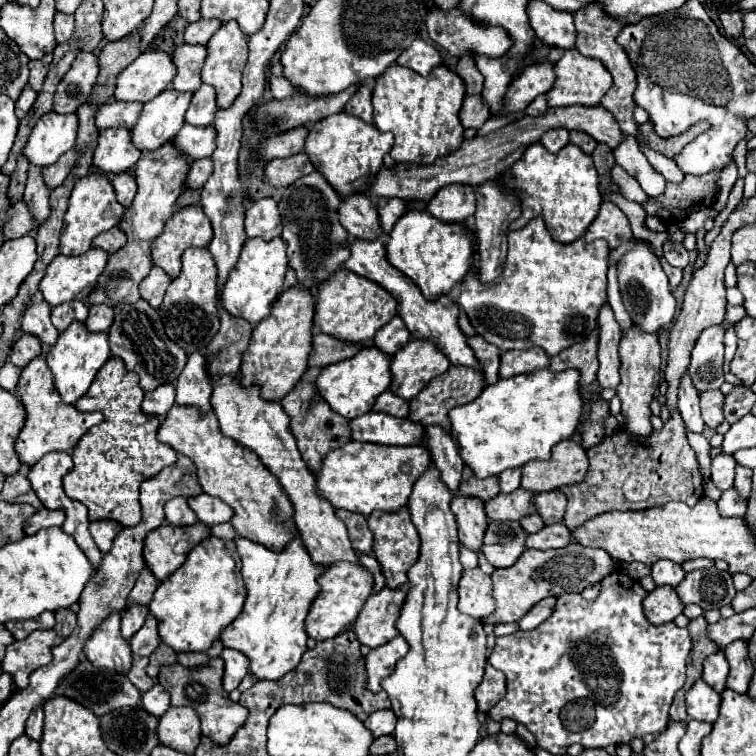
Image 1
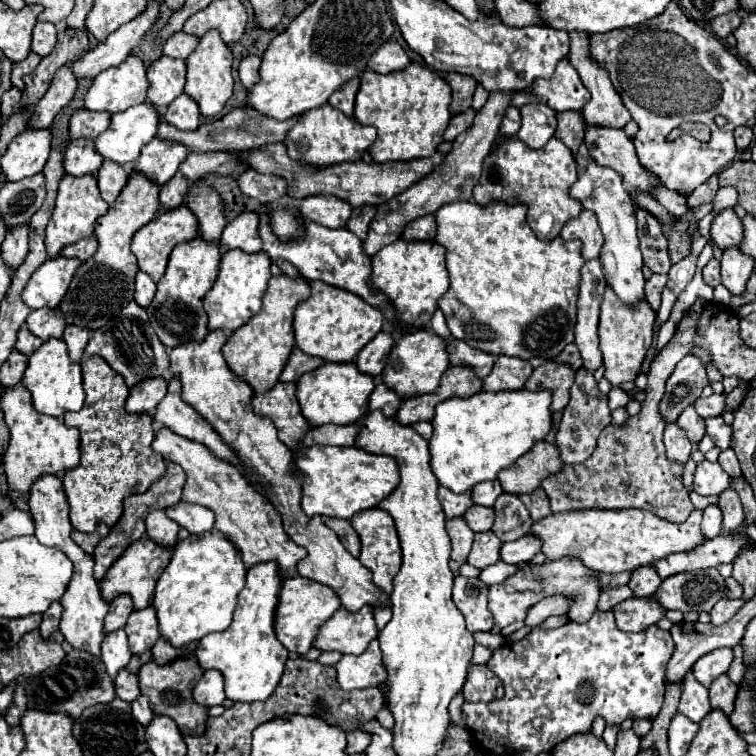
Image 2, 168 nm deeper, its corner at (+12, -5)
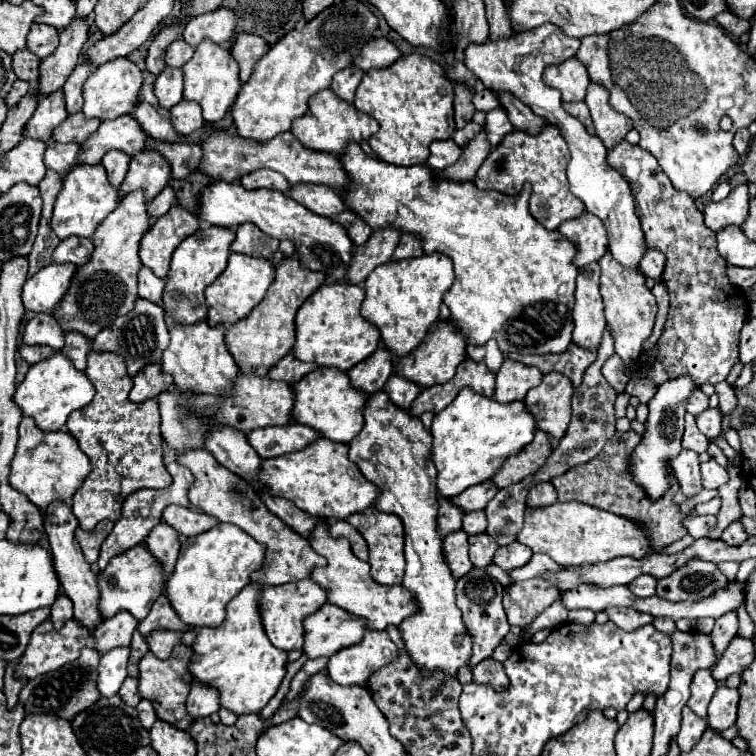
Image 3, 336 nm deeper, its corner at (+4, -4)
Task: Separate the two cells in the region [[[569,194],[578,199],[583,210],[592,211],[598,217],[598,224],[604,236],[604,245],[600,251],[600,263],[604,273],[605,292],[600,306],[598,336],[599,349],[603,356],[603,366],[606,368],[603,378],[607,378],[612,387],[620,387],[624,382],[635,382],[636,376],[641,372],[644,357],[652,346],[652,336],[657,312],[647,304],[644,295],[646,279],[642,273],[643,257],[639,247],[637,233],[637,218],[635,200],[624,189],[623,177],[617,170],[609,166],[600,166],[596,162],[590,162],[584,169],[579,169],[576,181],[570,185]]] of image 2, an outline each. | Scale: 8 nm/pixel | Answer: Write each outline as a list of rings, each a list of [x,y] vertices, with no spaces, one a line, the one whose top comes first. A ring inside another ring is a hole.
[[[593,161],[586,168],[579,169],[576,181],[570,185],[569,194],[578,199],[583,210],[592,211],[598,217],[605,240],[599,259],[607,286],[625,305],[637,305],[645,299],[644,286],[647,280],[642,273],[643,257],[637,233],[636,202],[624,189],[623,177],[617,170]]]
[[[605,286],[600,306],[598,336],[599,349],[606,368],[603,378],[607,378],[612,387],[620,387],[624,382],[635,382],[641,372],[644,357],[652,346],[652,336],[657,312],[647,304],[646,300],[637,305],[625,305],[612,289]]]

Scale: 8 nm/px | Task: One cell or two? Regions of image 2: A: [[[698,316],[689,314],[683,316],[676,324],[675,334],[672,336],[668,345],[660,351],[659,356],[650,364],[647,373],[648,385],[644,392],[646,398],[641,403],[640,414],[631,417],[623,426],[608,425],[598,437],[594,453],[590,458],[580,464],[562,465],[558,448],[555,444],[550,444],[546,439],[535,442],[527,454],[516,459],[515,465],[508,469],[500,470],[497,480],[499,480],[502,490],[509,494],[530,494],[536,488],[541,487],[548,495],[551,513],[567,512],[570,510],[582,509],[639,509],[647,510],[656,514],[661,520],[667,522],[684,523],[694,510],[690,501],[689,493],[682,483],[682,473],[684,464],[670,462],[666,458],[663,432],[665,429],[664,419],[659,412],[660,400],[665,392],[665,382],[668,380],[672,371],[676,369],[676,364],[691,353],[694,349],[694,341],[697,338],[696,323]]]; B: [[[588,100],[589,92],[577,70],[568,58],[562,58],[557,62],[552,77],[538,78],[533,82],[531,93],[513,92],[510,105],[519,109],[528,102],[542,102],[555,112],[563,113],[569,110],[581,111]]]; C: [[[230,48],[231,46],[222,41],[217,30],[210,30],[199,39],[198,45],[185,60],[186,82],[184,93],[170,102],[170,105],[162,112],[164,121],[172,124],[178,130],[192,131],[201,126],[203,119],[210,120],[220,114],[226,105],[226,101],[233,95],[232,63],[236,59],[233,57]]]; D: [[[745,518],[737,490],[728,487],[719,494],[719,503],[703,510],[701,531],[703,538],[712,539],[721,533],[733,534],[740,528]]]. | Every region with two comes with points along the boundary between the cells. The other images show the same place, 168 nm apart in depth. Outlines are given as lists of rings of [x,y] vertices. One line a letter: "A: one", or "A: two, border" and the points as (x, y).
A: two, border (563, 465), (556, 473), (548, 475), (541, 482), (541, 486)
B: one
C: two, border (184, 93), (195, 102), (199, 114), (203, 118)
D: two, border (717, 505), (721, 511), (722, 532)

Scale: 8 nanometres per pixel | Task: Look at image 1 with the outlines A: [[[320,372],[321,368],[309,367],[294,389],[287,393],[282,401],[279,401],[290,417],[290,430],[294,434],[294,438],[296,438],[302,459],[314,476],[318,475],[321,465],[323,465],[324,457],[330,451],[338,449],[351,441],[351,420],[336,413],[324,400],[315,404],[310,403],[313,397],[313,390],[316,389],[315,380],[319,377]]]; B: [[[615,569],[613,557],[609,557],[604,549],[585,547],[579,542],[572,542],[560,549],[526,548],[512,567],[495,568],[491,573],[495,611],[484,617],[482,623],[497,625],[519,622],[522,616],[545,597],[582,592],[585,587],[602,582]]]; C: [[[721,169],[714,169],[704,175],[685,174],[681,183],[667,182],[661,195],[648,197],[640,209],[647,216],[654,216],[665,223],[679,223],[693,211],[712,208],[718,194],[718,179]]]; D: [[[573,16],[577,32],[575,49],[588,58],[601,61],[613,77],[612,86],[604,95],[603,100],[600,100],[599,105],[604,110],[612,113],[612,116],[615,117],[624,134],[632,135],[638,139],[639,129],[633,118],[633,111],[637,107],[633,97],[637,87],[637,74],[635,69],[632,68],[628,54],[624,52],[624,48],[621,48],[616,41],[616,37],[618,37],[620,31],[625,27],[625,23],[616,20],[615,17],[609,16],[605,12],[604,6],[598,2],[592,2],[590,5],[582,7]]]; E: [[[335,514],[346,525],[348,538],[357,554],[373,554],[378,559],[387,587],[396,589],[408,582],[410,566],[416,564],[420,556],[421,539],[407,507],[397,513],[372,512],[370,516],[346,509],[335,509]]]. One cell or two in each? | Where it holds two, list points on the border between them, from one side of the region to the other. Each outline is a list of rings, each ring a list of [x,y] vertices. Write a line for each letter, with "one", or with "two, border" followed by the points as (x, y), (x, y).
A: one
B: one
C: one
D: one
E: two, border (367, 516), (366, 523), (372, 536), (373, 553)

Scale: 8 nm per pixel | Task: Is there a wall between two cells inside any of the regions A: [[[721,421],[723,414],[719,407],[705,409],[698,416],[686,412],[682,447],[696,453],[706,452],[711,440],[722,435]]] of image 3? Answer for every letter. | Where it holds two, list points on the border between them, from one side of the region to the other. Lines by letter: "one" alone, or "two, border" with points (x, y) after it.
A: two, border (696, 416), (696, 426), (710, 440)

